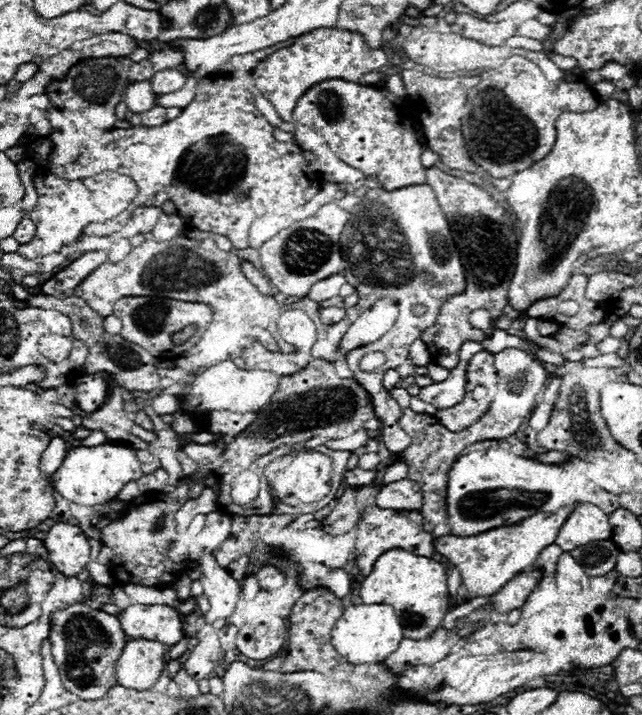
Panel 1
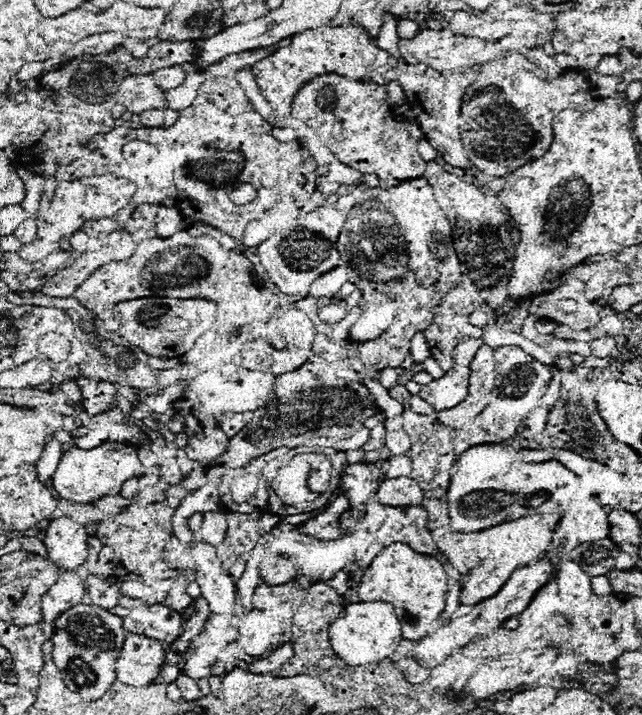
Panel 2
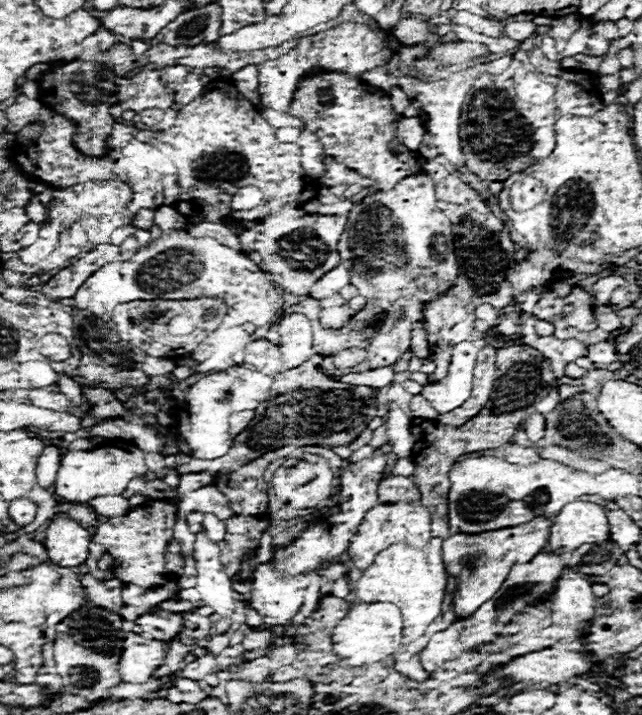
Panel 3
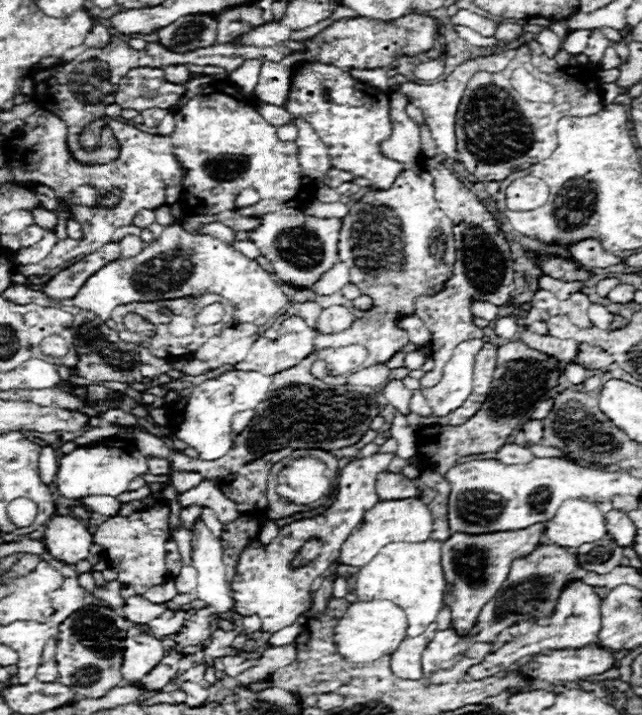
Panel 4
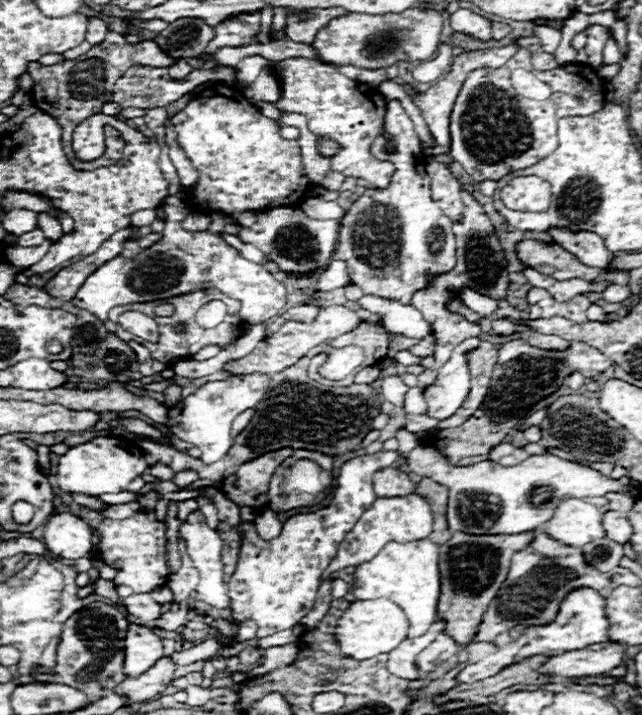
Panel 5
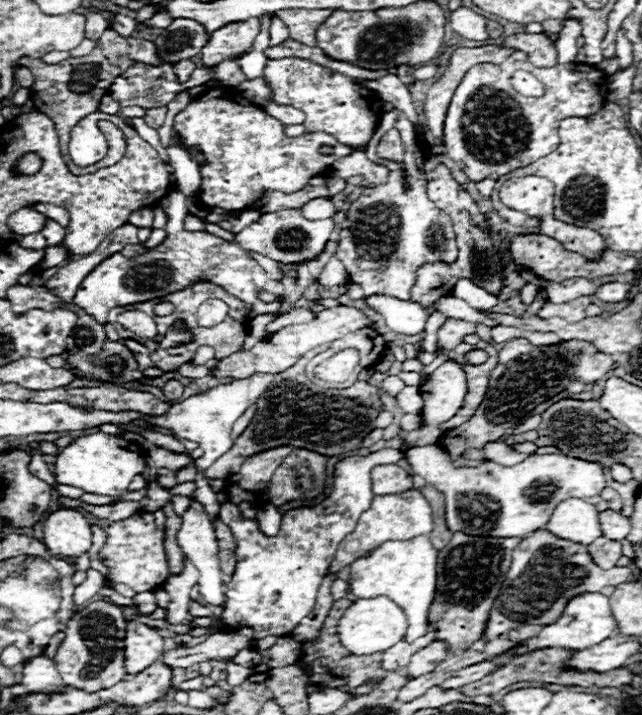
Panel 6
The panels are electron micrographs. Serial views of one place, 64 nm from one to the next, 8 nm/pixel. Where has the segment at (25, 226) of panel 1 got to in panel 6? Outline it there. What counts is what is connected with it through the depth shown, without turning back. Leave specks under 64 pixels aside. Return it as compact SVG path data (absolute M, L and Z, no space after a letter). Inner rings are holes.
M28 234L18 244L28 250L42 250L42 248L46 248L46 238L42 234Z

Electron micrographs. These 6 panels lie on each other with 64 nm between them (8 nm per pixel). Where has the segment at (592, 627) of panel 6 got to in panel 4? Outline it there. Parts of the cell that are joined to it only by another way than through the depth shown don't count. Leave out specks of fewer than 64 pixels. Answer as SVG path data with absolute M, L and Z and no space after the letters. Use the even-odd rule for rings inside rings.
M572 582L572 586L566 586L564 594L558 598L550 626L534 626L528 634L518 636L512 642L504 644L496 652L488 654L480 664L470 666L468 676L472 680L482 680L482 678L488 678L488 676L508 670L512 664L524 662L522 658L544 654L548 650L577 650L562 648L586 648L589 644L596 644L598 632L602 628L602 598L598 596L596 590L598 588L588 586L584 582Z

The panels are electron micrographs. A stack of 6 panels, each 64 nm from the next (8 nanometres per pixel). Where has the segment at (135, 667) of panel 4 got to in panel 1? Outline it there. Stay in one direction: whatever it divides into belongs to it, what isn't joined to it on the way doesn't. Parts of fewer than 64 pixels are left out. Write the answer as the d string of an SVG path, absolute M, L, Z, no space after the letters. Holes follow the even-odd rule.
M144 638L128 640L116 662L116 680L124 688L148 690L164 670L164 660L164 644Z

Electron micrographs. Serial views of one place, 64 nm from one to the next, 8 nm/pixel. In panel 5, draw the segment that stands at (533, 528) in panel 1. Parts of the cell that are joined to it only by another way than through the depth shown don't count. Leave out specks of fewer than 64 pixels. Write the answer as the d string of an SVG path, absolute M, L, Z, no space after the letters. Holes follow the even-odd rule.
M454 532L452 538L440 546L440 600L436 606L438 618L444 620L444 634L448 634L458 644L468 644L474 640L482 616L496 598L506 574L510 570L510 558L516 550L522 550L532 542L534 534L498 534L498 536L470 536L464 532ZM490 550L496 564L484 562L486 552Z

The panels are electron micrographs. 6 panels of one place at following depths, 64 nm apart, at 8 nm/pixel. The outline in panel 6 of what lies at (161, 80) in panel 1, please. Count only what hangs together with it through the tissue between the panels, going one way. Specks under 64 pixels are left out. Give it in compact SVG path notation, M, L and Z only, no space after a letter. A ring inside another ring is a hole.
M184 60L184 62L176 62L174 66L174 74L176 74L176 78L178 78L178 82L182 84L182 82L186 82L190 76L192 76L192 72L198 68L192 60Z

